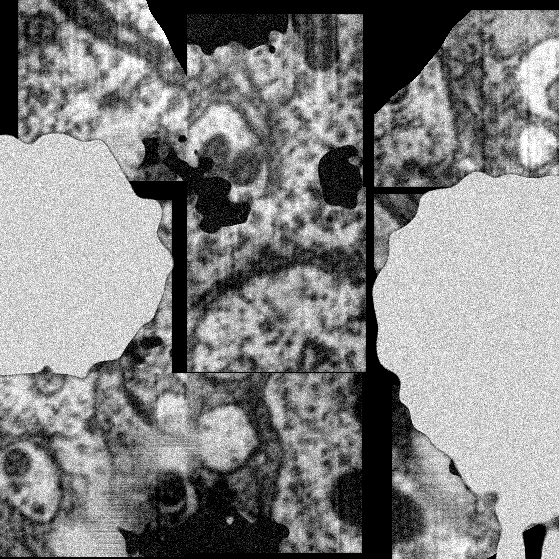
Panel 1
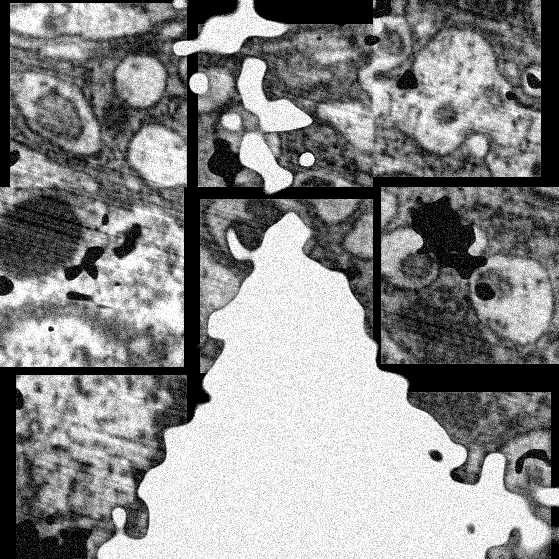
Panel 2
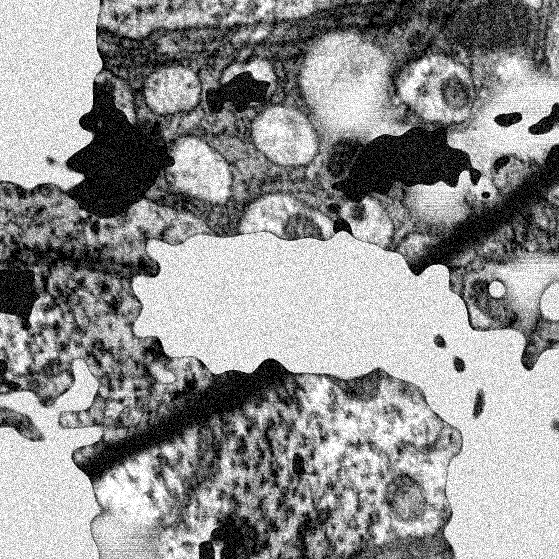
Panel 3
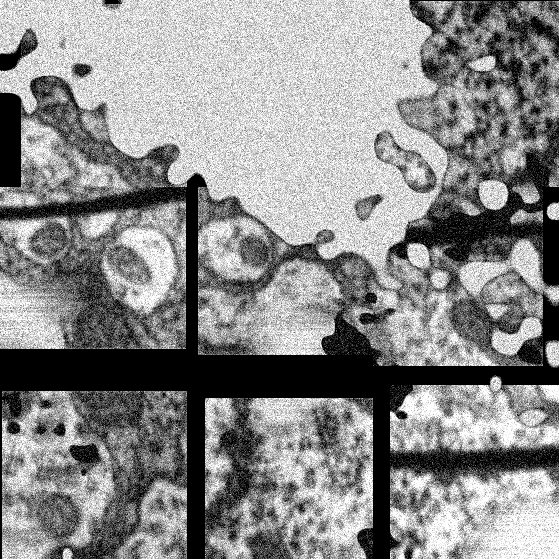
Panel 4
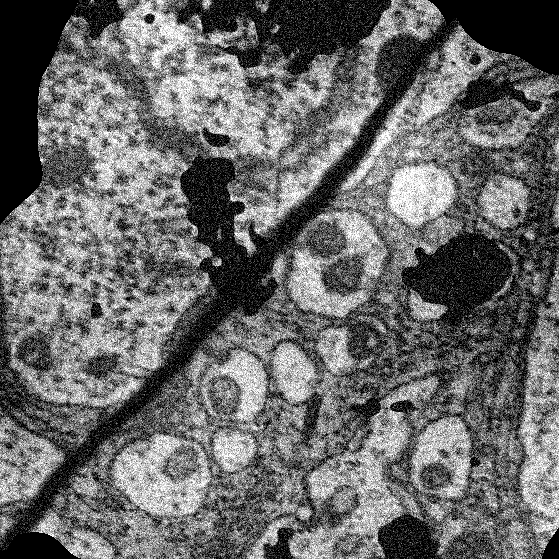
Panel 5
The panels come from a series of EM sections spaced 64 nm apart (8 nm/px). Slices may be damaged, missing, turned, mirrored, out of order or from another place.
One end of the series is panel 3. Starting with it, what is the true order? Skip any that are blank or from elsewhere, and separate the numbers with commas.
3, 4, 1, 5, 2

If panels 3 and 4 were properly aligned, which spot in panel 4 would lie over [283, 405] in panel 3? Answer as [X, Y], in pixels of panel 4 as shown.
[331, 447]

